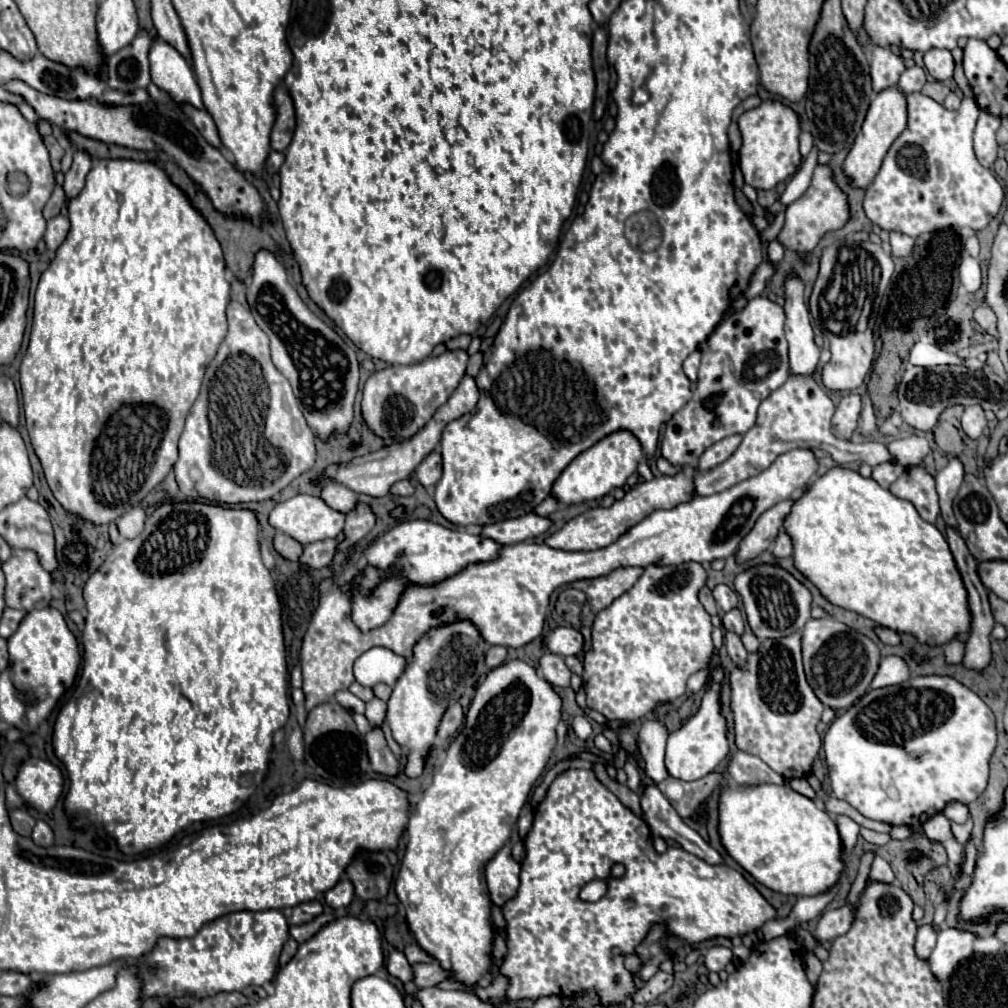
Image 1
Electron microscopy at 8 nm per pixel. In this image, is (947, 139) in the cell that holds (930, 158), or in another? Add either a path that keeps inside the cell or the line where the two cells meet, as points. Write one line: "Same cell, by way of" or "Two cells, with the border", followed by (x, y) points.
Same cell, by way of (941, 149)

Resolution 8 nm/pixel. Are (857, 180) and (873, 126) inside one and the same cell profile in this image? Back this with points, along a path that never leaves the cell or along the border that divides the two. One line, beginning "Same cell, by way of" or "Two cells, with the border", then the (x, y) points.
Same cell, by way of (859, 151)

